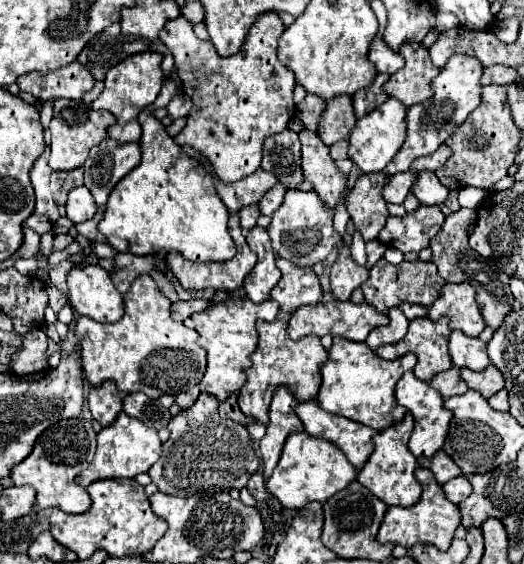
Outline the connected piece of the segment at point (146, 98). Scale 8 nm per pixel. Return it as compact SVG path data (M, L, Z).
M140 52L128 56L124 62L116 64L108 70L104 80L102 94L92 102L94 110L108 110L114 114L116 124L108 128L108 136L116 142L138 142L140 140L140 124L138 124L138 112L152 104L162 88L162 70L160 70L162 54L158 52Z

